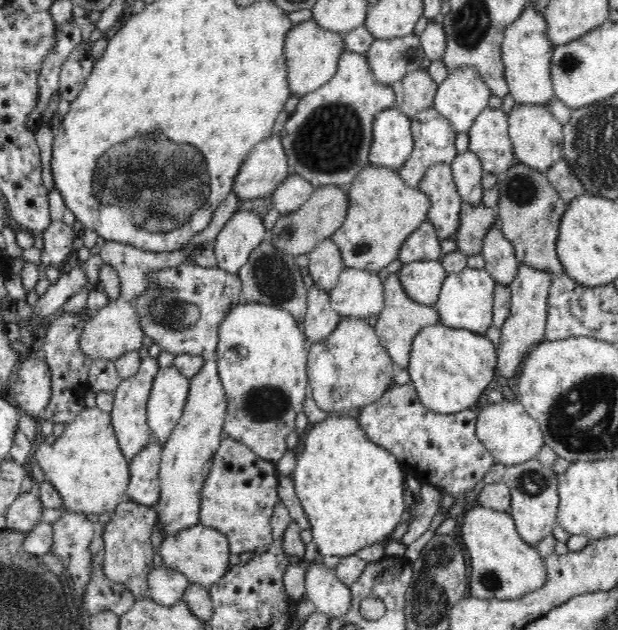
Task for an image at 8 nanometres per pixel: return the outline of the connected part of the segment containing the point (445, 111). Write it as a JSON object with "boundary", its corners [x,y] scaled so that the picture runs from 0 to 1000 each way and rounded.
{"boundary":[[[749,106],[736,110],[707,135],[701,170],[739,213],[756,211],[773,181],[790,170],[794,152],[773,113]]]}

